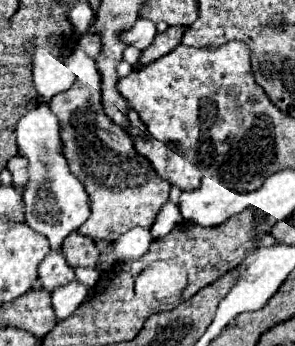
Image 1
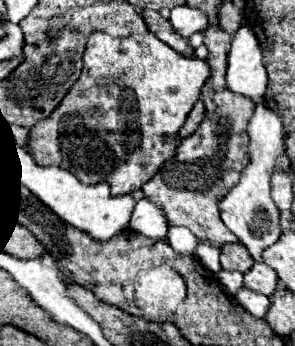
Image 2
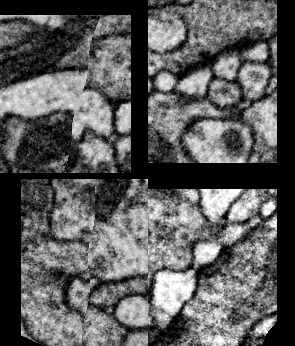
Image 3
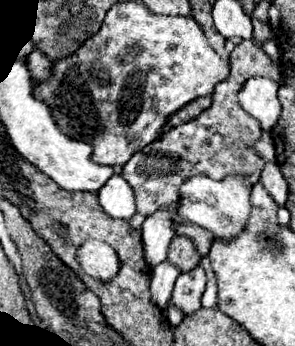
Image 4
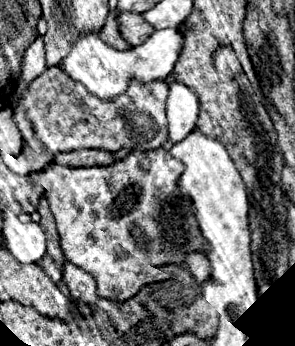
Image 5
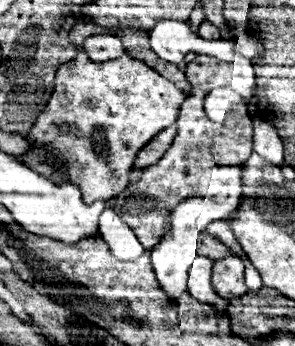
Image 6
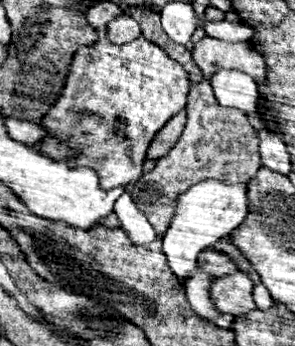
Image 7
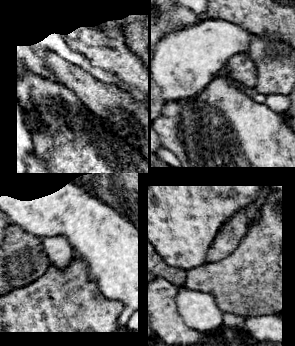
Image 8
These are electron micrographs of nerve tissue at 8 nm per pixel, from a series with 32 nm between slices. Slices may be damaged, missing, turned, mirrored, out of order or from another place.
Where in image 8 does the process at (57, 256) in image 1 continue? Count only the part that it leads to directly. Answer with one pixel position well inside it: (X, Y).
(278, 73)

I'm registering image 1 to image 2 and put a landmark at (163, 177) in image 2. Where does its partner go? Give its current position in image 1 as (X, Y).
(150, 174)

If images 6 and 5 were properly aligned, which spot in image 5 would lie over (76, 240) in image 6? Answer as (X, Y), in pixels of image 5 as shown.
(213, 143)

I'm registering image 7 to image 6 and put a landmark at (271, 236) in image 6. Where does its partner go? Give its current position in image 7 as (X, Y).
(282, 251)

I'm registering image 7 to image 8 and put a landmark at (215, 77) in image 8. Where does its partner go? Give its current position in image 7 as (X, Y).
(224, 235)

